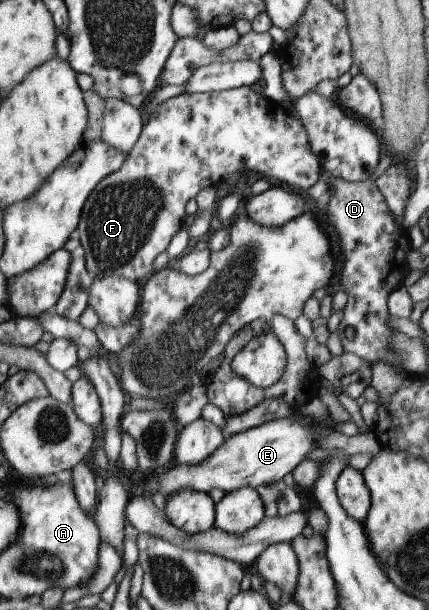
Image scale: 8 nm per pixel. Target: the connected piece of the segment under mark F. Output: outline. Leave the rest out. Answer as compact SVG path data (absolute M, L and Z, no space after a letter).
M242 86L235 90L212 93L183 93L160 103L149 116L146 125L143 126L140 139L136 142L134 148L130 150L130 153L127 154L122 167L113 174L106 176L101 182L98 182L96 189L92 190L92 194L88 196L88 200L84 204L77 230L80 233L80 245L84 249L88 273L93 278L112 274L128 278L136 283L142 280L142 278L146 280L148 274L153 273L155 258L163 251L167 251L172 238L186 224L187 214L185 207L188 201L192 198L197 198L199 192L205 187L217 187L222 182L222 175L236 174L236 172L248 174L251 180L255 177L267 179L267 182L270 184L286 187L296 193L306 194L315 183L319 182L322 169L319 159L312 153L310 144L308 143L307 131L299 120L292 116L282 105L268 101L264 96L252 92L249 87Z

